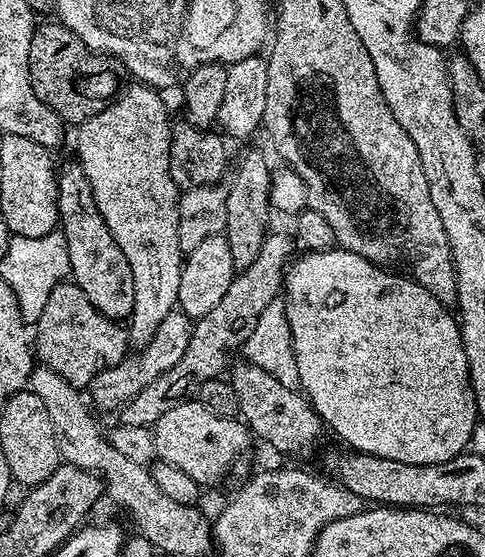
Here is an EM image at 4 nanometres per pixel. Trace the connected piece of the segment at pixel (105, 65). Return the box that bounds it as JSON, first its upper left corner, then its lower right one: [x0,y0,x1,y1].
[29,24,123,123]

